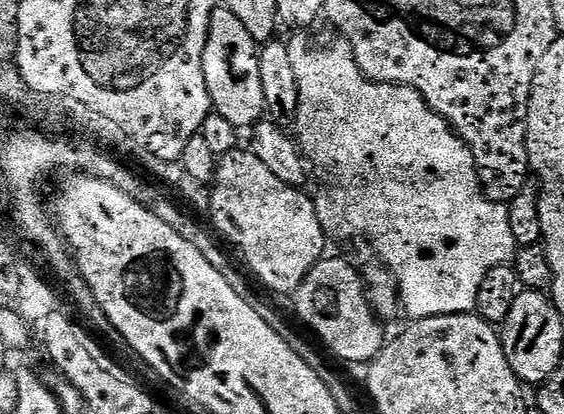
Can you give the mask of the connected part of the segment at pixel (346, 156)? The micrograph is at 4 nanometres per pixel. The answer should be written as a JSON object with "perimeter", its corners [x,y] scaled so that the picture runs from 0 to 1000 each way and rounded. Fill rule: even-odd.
{"perimeter":[[[523,80],[518,94],[512,94],[512,111],[518,133],[521,174],[527,176],[527,215],[532,217],[532,254],[527,268],[525,287],[521,292],[521,314],[530,314],[530,326],[527,324],[528,343],[534,348],[543,382],[548,386],[550,401],[566,420],[566,432],[574,442],[574,452],[567,457],[566,471],[557,473],[559,502],[562,505],[562,524],[569,534],[573,546],[573,560],[580,565],[589,580],[594,577],[645,577],[668,614],[674,616],[677,643],[684,645],[688,655],[693,657],[700,669],[700,681],[707,696],[707,708],[711,715],[711,742],[718,754],[722,751],[723,773],[734,775],[738,771],[759,771],[761,766],[775,766],[777,761],[826,761],[830,756],[842,751],[842,739],[846,737],[846,698],[853,698],[853,679],[860,679],[860,659],[867,659],[867,650],[883,645],[887,640],[899,640],[908,633],[913,623],[913,611],[917,604],[917,589],[913,575],[910,572],[910,553],[902,553],[902,514],[899,512],[901,493],[895,490],[876,490],[872,481],[867,481],[860,464],[856,461],[856,449],[849,444],[849,413],[842,403],[842,382],[833,360],[828,357],[828,348],[800,314],[798,302],[789,295],[784,283],[768,266],[766,258],[755,249],[746,234],[743,220],[732,217],[729,210],[709,210],[697,200],[665,200],[660,191],[651,191],[647,176],[633,157],[629,145],[629,133],[622,126],[622,106],[613,99],[599,99],[589,114],[557,114],[555,106],[544,104],[543,82]]]}

